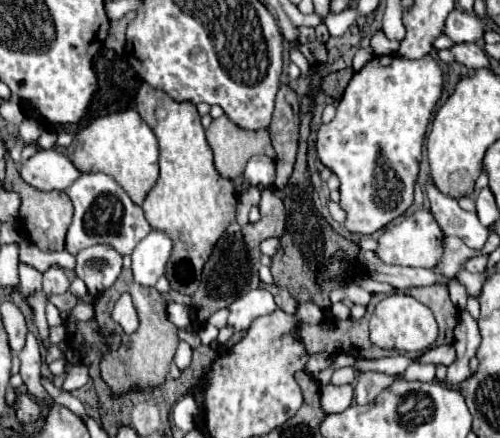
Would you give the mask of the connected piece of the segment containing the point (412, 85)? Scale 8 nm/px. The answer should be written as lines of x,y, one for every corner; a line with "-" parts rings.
398,55
372,57
372,61
368,61
350,79
336,107
336,117
330,123
320,125
316,139
318,159
340,179
340,205
348,213
344,227
350,233
372,235
390,221
404,215
406,209
412,205
424,135
434,107
442,97
442,87
444,75
434,55
424,55
422,59
402,59

